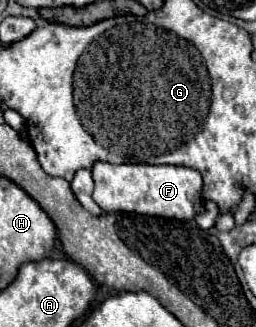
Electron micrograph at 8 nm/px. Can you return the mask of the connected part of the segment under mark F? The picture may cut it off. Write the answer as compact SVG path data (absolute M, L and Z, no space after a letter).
M95 162L91 166L91 174L95 180L93 200L105 212L135 212L145 216L163 216L163 218L177 218L177 220L191 220L201 210L201 174L187 166L153 166L153 164L109 164L109 162Z

